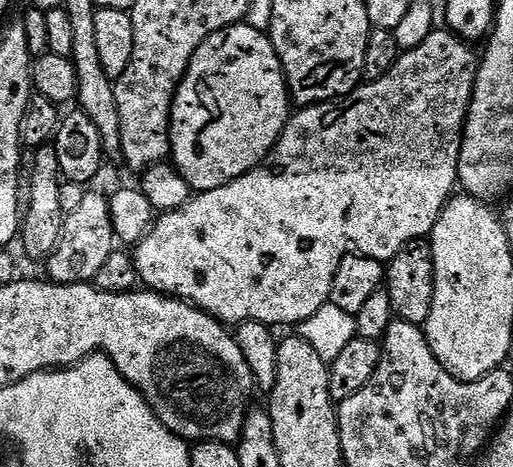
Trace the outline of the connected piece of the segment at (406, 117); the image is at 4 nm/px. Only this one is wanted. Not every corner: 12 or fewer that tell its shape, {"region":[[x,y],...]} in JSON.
{"region":[[435,30],[160,213],[146,289],[300,326],[428,237],[478,53]]}

